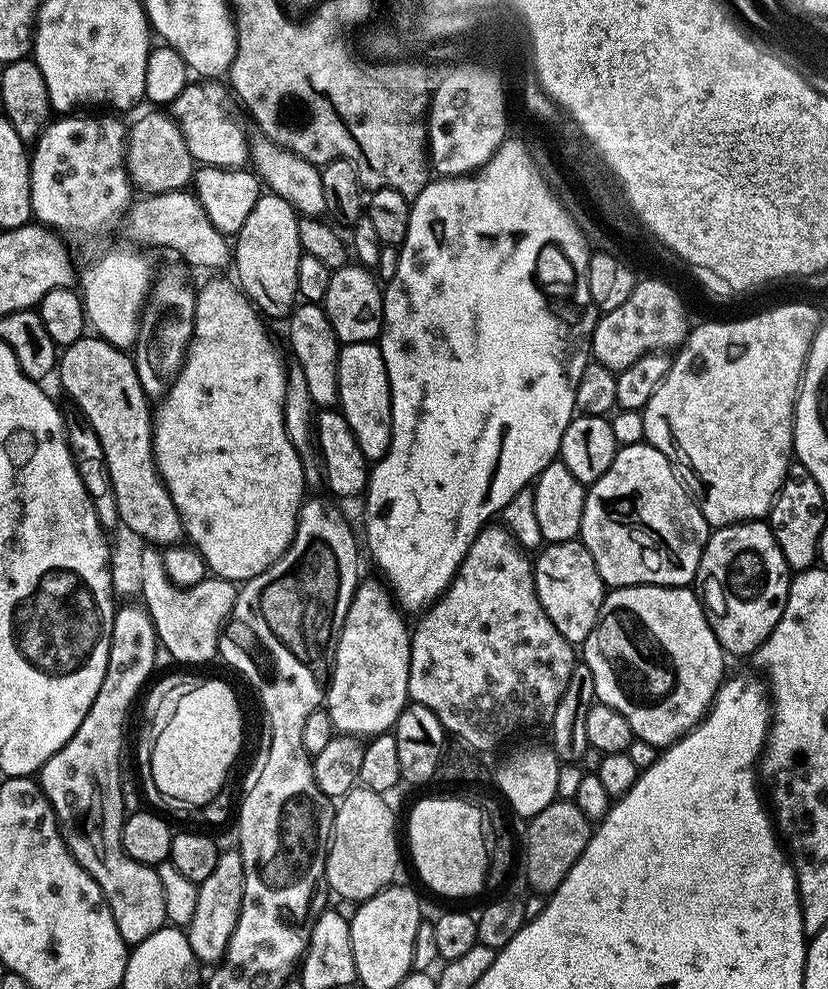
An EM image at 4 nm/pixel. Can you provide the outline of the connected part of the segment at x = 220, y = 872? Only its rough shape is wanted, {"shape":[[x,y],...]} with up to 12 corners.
{"shape":[[221,851],[186,926],[201,963],[223,959],[241,910],[240,852]]}

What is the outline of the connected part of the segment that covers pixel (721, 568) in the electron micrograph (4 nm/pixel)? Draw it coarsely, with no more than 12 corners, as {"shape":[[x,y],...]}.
{"shape":[[763,519],[709,535],[698,592],[729,657],[786,610],[790,569]]}

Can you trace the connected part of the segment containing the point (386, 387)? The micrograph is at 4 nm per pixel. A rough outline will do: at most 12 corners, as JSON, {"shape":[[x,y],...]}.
{"shape":[[379,343],[345,344],[339,411],[369,462],[392,437]]}

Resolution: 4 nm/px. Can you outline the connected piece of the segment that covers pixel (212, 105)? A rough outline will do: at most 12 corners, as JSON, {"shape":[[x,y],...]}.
{"shape":[[193,79],[170,114],[197,165],[244,168],[250,139],[227,83]]}

